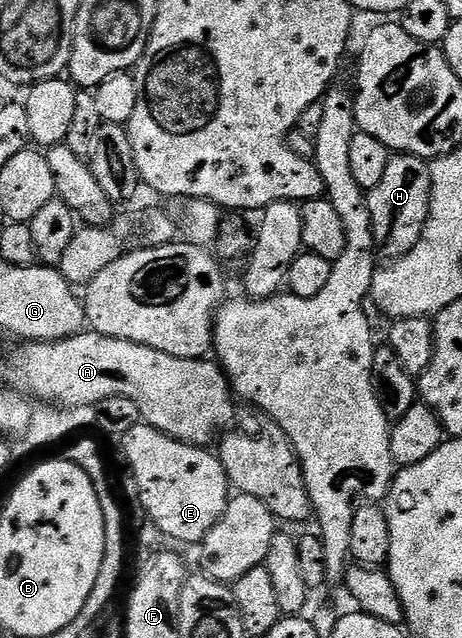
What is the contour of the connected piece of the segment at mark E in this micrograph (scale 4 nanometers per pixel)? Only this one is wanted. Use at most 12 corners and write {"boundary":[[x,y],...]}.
{"boundary":[[145,422],[120,444],[148,520],[201,545],[232,485],[209,447]]}

